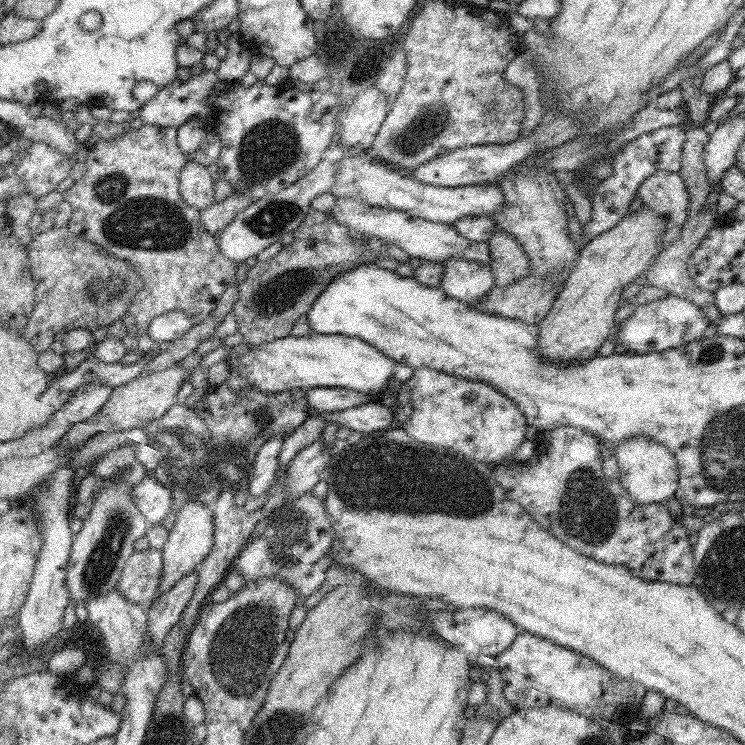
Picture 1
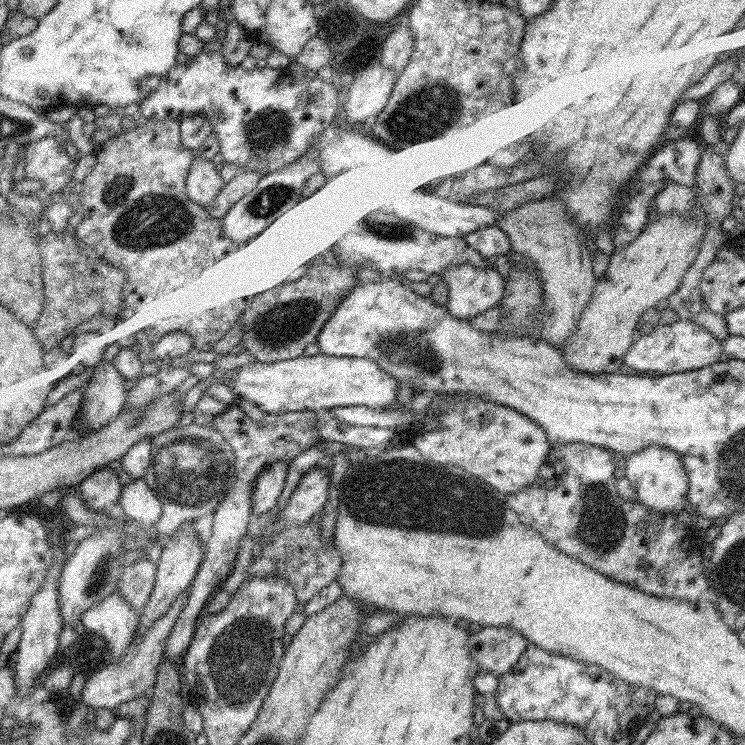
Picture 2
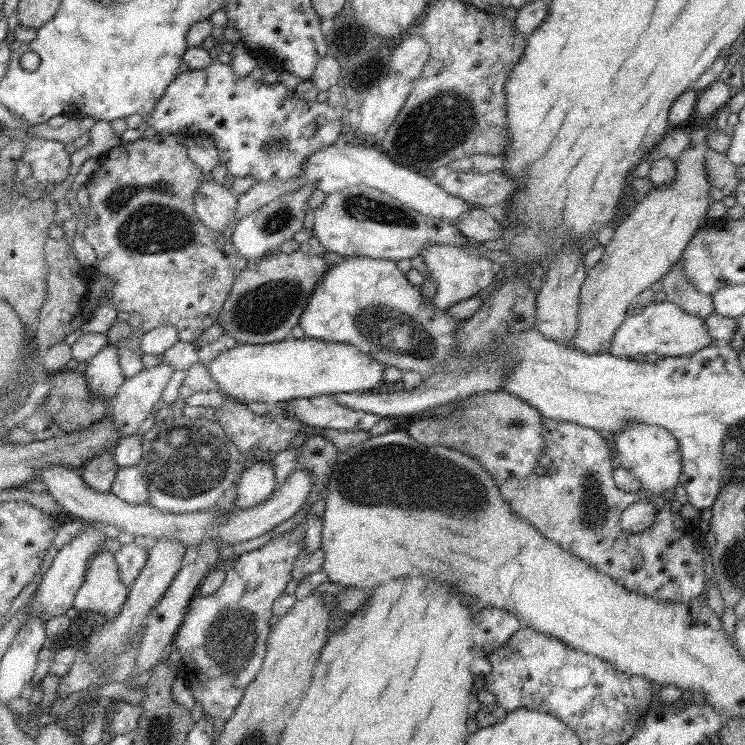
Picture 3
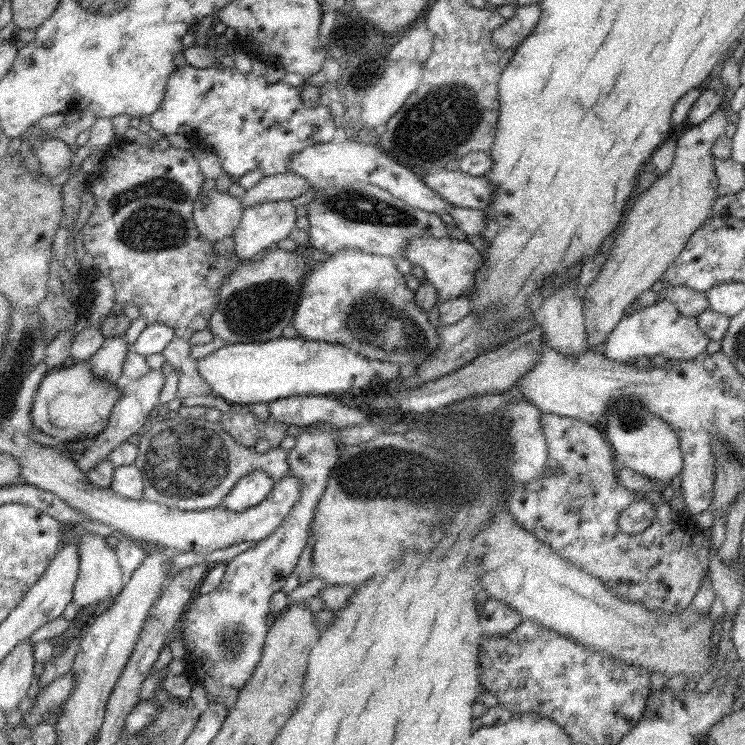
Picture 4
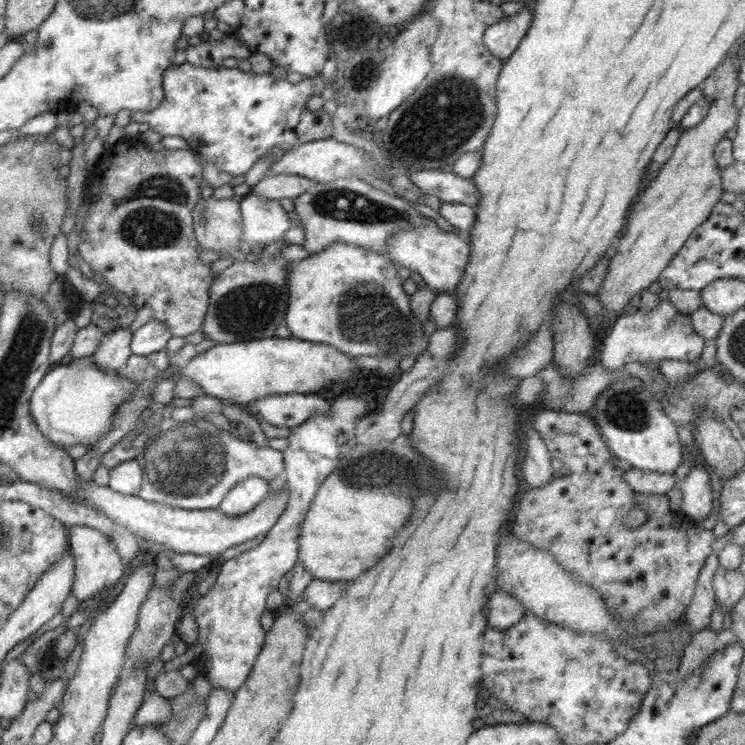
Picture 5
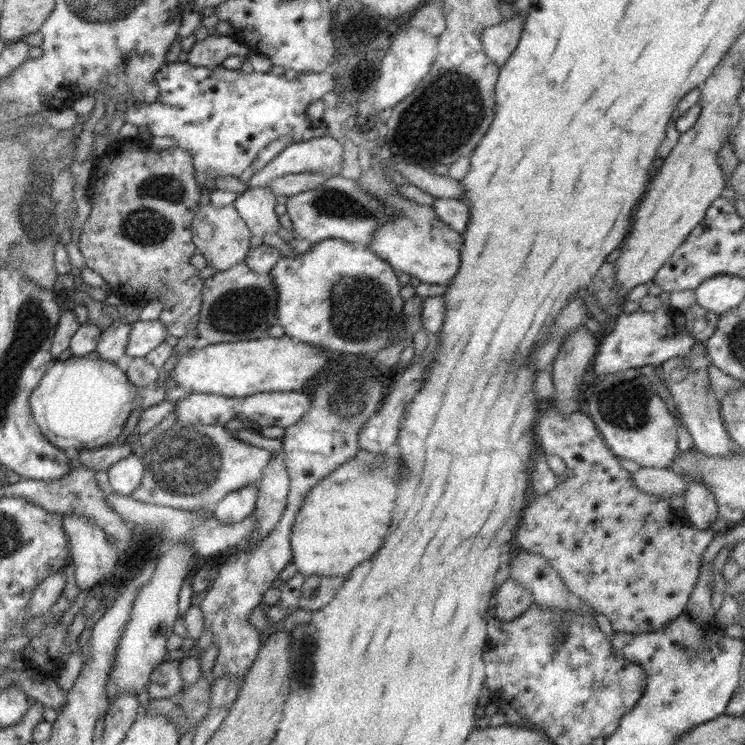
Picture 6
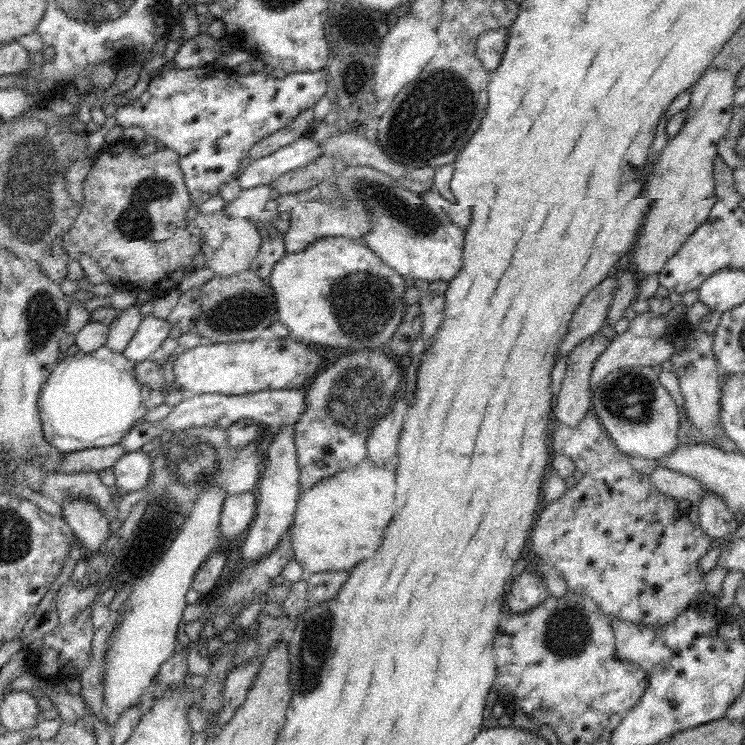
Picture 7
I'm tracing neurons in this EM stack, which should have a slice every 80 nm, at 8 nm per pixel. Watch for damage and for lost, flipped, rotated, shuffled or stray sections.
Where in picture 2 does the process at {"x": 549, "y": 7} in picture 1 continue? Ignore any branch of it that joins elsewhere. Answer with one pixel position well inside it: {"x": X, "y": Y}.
{"x": 536, "y": 0}

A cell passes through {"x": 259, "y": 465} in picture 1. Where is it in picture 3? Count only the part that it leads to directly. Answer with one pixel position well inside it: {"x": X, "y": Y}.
{"x": 254, "y": 486}

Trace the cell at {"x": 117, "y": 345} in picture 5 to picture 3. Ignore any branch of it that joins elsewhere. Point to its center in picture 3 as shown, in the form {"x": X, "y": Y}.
{"x": 102, "y": 373}

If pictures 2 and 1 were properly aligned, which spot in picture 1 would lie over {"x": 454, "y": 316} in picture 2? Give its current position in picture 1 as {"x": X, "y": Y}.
{"x": 440, "y": 299}

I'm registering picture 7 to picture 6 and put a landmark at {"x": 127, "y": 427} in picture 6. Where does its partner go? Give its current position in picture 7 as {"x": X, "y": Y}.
{"x": 135, "y": 426}

